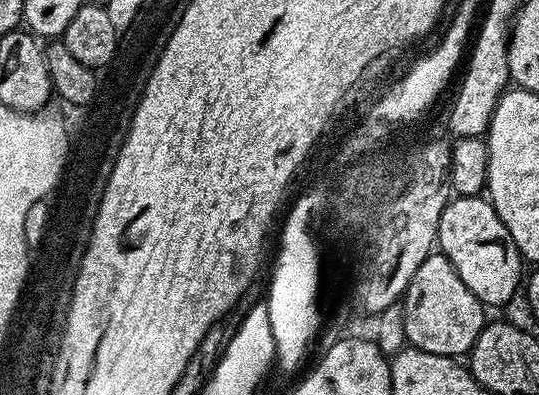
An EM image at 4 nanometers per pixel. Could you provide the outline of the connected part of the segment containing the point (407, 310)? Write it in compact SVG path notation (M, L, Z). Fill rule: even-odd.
M430 254L417 267L401 297L407 344L429 354L463 358L470 353L485 323L485 305L461 282L457 270L442 254Z

